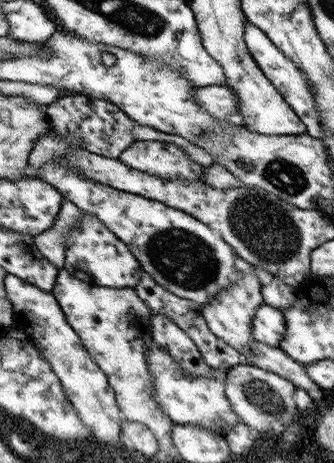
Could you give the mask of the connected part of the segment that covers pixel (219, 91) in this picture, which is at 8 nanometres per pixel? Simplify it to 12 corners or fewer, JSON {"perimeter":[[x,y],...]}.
{"perimeter":[[225,86],[198,87],[195,104],[214,120],[237,113],[237,97]]}

